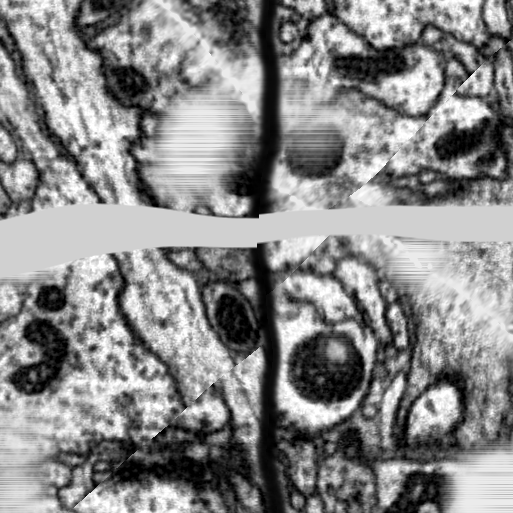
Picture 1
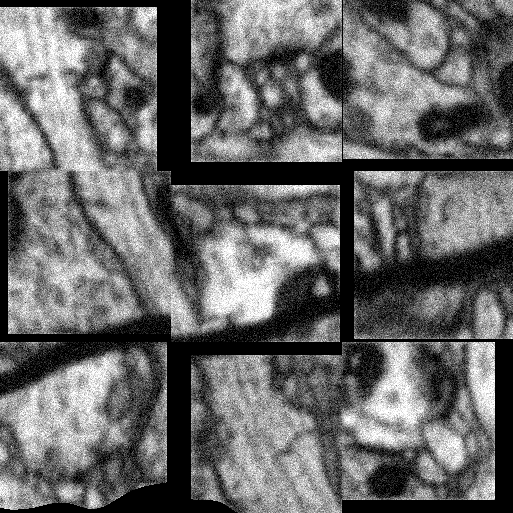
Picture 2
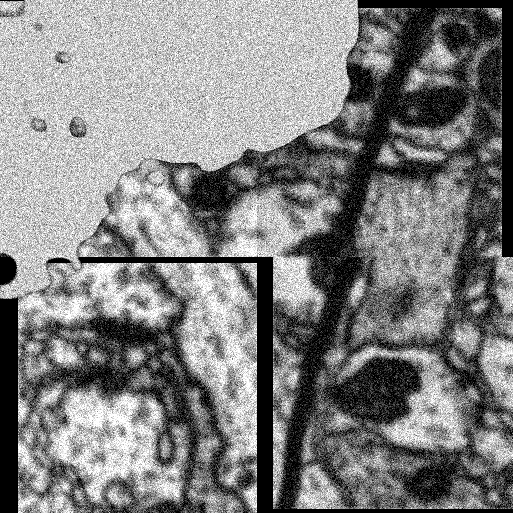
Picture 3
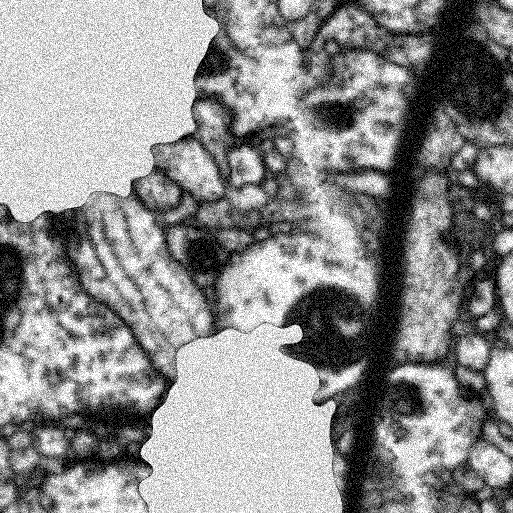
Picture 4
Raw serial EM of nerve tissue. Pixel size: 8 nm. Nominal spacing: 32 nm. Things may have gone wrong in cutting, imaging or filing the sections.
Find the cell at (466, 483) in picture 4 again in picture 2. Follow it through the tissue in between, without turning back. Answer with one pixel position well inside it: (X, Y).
(429, 472)

